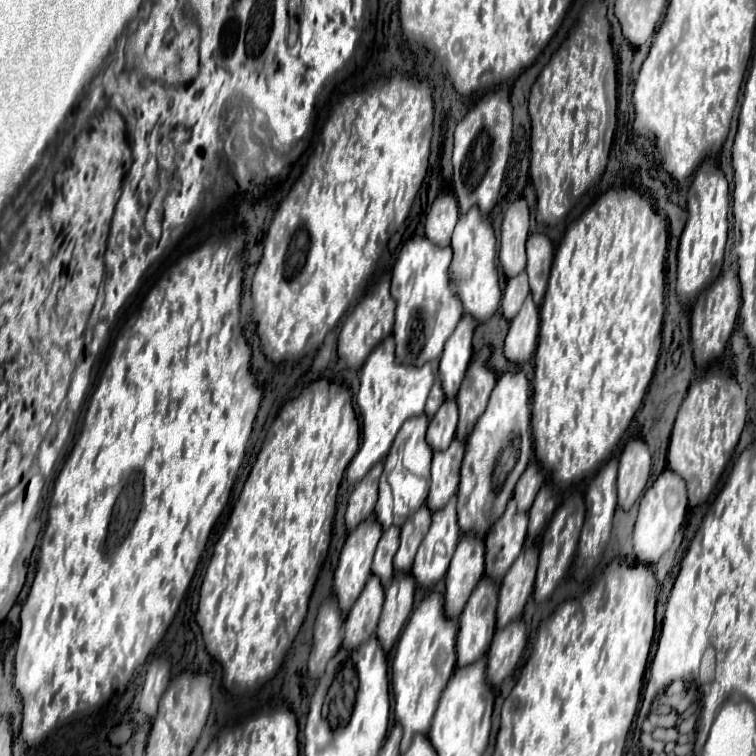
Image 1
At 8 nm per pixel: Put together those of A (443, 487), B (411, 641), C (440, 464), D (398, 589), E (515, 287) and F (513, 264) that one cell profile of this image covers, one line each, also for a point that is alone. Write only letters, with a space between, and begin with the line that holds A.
A C
B
D
E
F

